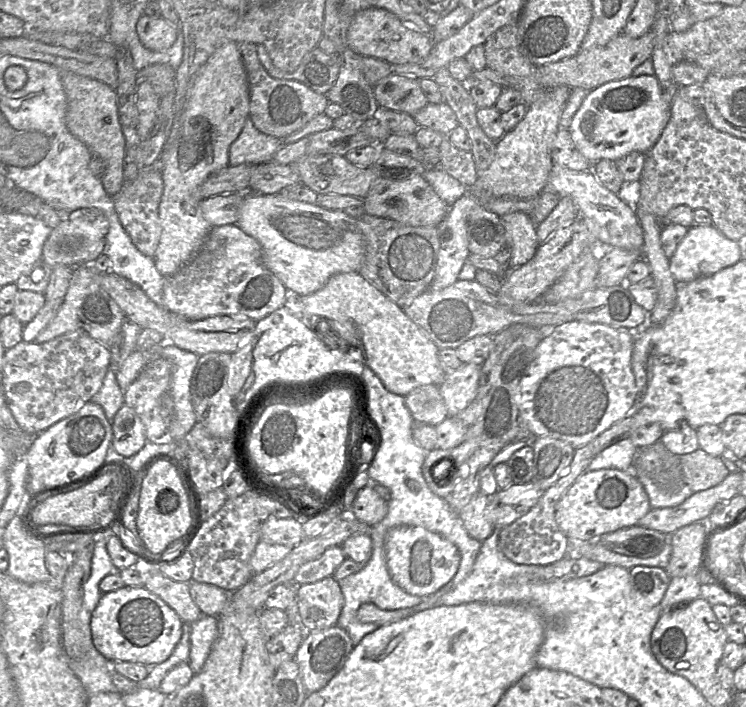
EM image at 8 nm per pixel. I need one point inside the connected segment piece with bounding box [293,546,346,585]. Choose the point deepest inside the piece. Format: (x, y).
(313, 571)

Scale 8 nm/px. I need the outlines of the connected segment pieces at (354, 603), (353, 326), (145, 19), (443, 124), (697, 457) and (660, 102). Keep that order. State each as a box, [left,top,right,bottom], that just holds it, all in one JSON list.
[[336,521,434,646],[284,272,446,397],[136,14,178,51],[413,102,459,136],[679,448,729,493],[568,75,671,163]]

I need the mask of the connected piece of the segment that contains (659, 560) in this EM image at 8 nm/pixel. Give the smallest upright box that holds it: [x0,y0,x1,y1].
[598,525,672,567]

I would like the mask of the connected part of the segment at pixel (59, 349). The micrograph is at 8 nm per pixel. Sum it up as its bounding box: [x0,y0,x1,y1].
[2,329,110,435]

